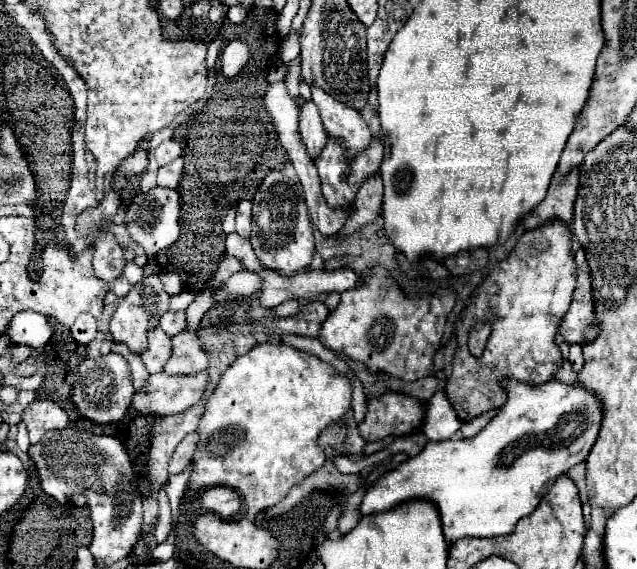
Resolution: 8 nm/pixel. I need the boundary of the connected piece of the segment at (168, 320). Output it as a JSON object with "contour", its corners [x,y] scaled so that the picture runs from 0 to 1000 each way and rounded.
{"contour":[[[265,545],[259,548],[259,555],[253,555],[253,566],[250,566],[250,576],[259,580],[265,591],[275,591],[281,587],[284,580],[290,580],[294,573],[294,552],[287,545]]]}

